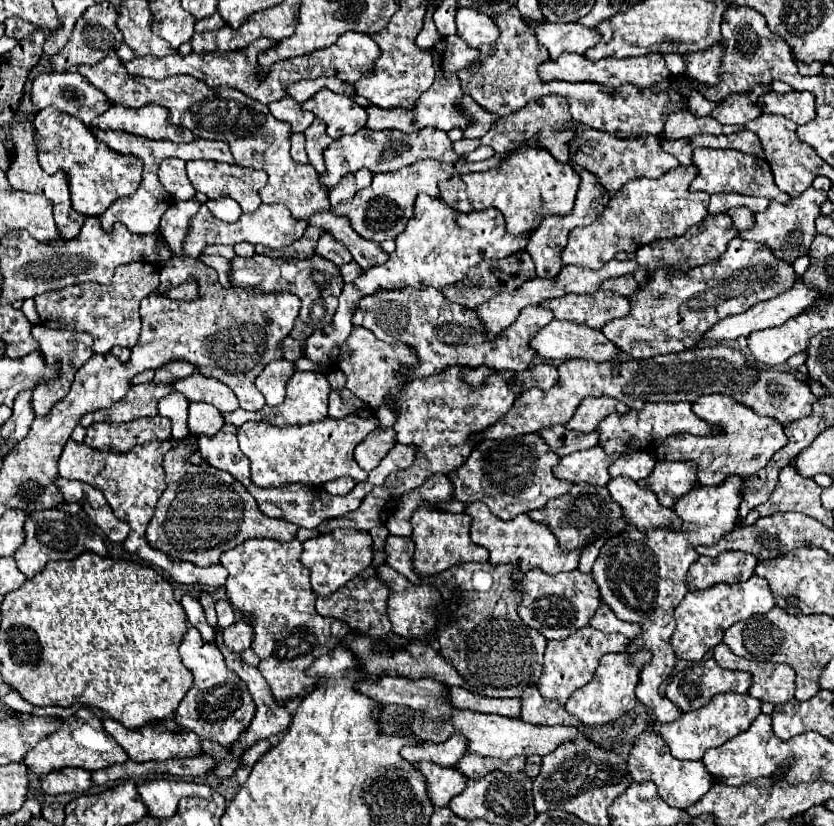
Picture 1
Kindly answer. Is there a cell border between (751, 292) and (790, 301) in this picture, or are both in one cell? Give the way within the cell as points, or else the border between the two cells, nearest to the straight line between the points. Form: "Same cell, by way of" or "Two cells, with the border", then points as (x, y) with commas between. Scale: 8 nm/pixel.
Two cells, with the border (746, 311), (749, 308), (755, 307), (755, 304), (763, 303), (764, 301), (771, 300), (771, 298), (775, 298), (775, 296), (791, 291), (795, 283)

